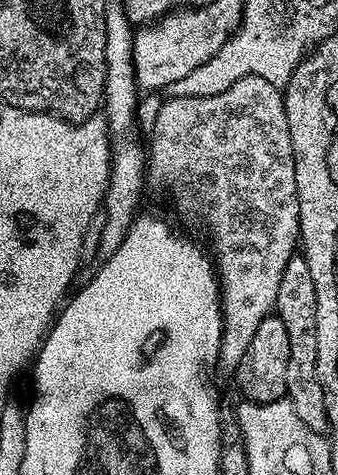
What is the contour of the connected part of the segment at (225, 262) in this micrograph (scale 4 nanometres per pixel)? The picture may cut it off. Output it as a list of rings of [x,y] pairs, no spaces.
[[[246,76],[226,92],[218,92],[214,96],[172,96],[169,102],[160,106],[156,119],[152,122],[152,139],[146,142],[146,182],[149,187],[161,190],[164,194],[172,194],[176,201],[176,210],[185,214],[188,218],[197,218],[208,229],[208,238],[212,241],[211,253],[214,255],[215,265],[218,267],[220,280],[220,305],[224,307],[224,331],[222,332],[222,344],[220,345],[219,373],[235,375],[238,364],[242,364],[242,356],[246,356],[246,348],[250,348],[250,340],[254,336],[258,324],[266,320],[276,309],[278,300],[278,284],[281,283],[282,272],[292,256],[297,253],[300,241],[300,205],[296,195],[296,177],[294,176],[294,152],[290,144],[290,128],[286,124],[286,115],[283,111],[283,98],[280,95],[279,86],[262,80],[262,76]]]

